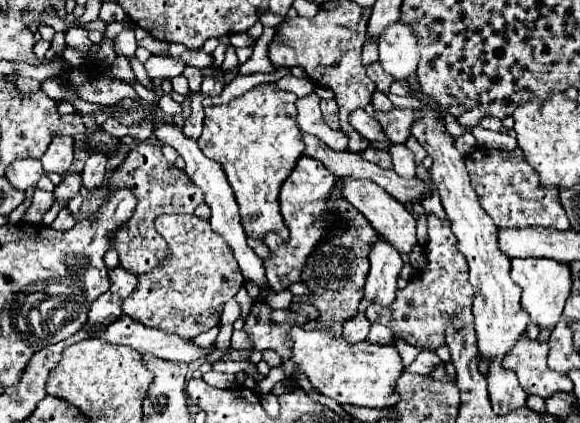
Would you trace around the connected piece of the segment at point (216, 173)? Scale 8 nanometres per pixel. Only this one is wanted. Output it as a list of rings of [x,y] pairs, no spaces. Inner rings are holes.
[[[158,123],[154,135],[156,135],[156,139],[160,139],[164,145],[174,147],[174,149],[178,151],[178,155],[186,161],[186,167],[184,167],[186,175],[190,177],[190,181],[192,181],[194,185],[198,185],[198,187],[204,191],[204,201],[206,201],[206,203],[210,205],[210,209],[212,209],[210,225],[212,225],[212,229],[230,245],[230,249],[232,249],[232,253],[234,253],[234,257],[236,257],[236,261],[238,261],[238,265],[240,265],[240,271],[242,271],[244,279],[246,279],[246,281],[252,281],[262,293],[266,293],[266,295],[264,295],[264,301],[266,301],[268,307],[290,311],[292,293],[290,293],[288,289],[284,289],[284,291],[270,291],[270,287],[266,287],[264,261],[262,261],[262,259],[248,247],[248,243],[246,243],[246,233],[244,233],[244,227],[242,227],[240,215],[238,215],[238,203],[236,203],[236,199],[234,199],[232,187],[230,187],[230,183],[228,183],[228,179],[226,179],[226,175],[224,175],[220,163],[208,159],[208,157],[200,151],[198,143],[192,141],[192,139],[188,139],[188,137],[184,137],[184,133],[182,133],[178,127],[174,127],[174,125]]]

